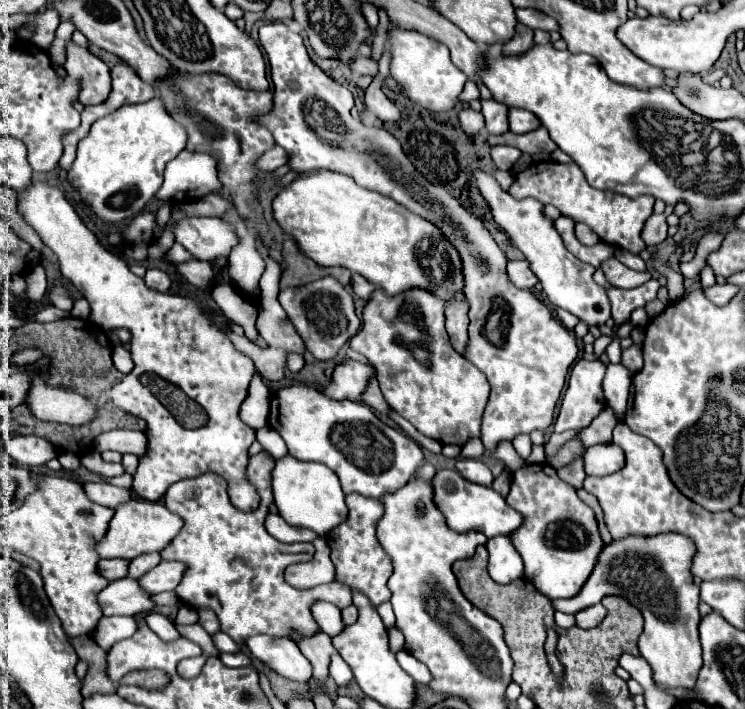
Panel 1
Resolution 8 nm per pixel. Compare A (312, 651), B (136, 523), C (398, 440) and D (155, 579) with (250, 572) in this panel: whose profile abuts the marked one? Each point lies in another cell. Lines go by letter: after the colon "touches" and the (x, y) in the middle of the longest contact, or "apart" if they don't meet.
A: touches (302, 634)
B: touches (179, 517)
C: apart
D: touches (183, 570)

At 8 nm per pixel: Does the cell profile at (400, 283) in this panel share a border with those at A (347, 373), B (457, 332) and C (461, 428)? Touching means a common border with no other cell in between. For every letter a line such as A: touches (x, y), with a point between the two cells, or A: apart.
A: apart
B: touches (453, 294)
C: touches (408, 289)

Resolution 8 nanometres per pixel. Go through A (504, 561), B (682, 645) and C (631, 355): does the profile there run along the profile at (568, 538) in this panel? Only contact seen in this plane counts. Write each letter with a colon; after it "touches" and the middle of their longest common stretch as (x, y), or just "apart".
A: touches (517, 553)
B: touches (585, 580)
C: apart

